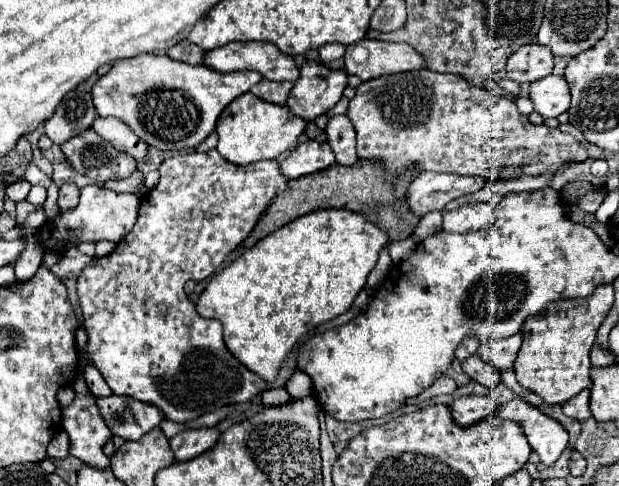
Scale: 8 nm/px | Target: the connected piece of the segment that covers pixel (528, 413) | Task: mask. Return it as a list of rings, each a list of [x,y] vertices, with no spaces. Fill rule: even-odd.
[[[520,397],[504,403],[496,415],[500,419],[512,419],[522,425],[532,451],[540,455],[544,465],[552,465],[568,445],[566,429]]]

